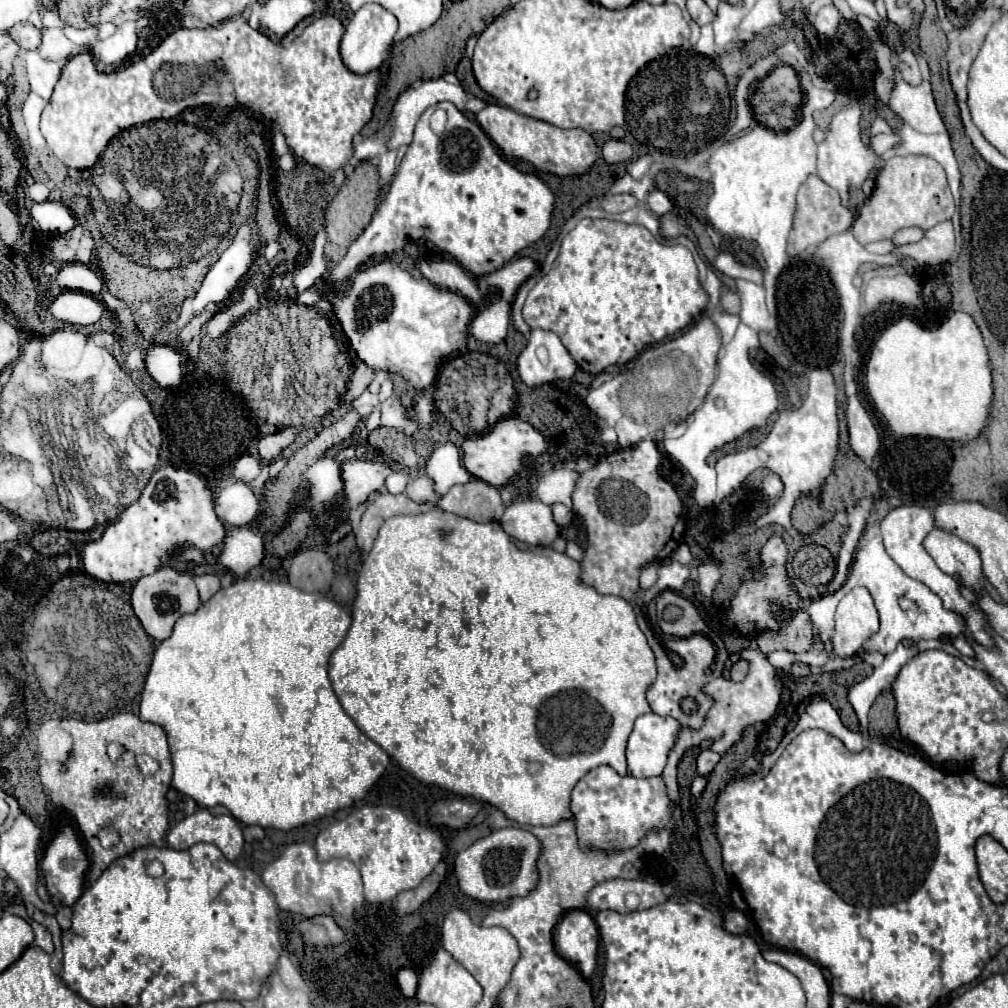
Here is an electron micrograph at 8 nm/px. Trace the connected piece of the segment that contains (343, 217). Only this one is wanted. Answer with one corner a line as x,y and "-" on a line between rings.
362,163
348,173
344,187
338,191
334,201
326,209
326,249
324,257
332,263
340,261
348,245
364,231
364,227
370,223
376,207
378,207
378,195
380,195
380,185
378,185
378,169
372,167
370,163

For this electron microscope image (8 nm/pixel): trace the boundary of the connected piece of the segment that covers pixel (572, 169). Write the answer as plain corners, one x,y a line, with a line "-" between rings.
486,105
476,115
476,121
506,159
522,159
526,163
532,163
538,171
546,175
556,175
556,177
582,175
598,159
598,147
596,141
590,137
590,133
578,129
550,127
548,123
520,115
510,107

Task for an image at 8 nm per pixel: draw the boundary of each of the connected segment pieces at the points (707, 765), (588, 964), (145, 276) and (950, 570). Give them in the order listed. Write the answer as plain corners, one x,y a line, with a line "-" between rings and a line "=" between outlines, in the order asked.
706,749
706,751
702,751
702,753
698,755
698,759
696,759
696,771
698,771
702,777
706,777
708,773
712,773
712,769
716,767
716,761
720,761
720,759
722,759
720,753
=
574,909
560,919
558,951
586,981
590,981
598,957
598,927
586,911
=
88,209
88,213
80,215
78,217
80,223
92,233
94,241
96,241
96,257
98,257
98,269
100,273
104,275
104,285
106,289
122,299
130,309
132,309
132,315
134,315
134,323
136,327
140,329
140,333
144,335
146,341
152,341
156,331
160,329
160,323
158,323
158,309
164,305
164,303
176,303
182,299
182,291
188,291
186,287
190,287
190,281
184,279
184,275
180,273
182,269
166,269
166,271
156,271
156,269
150,269
150,267
144,267
144,265
136,265
132,263
128,257
120,255
104,237
102,233
98,231
96,227
96,221
92,217
92,211
=
932,529
922,545
944,573
958,577
974,593
982,591
982,561
976,547
942,529

